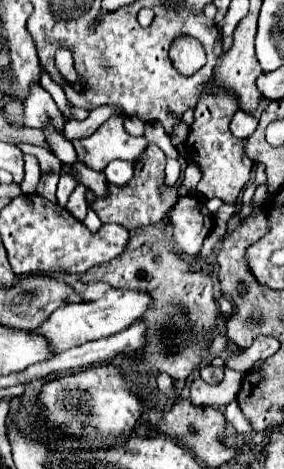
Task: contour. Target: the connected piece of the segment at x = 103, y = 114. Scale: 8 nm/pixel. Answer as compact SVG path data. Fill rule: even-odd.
M99 107L99 109L93 109L91 115L85 119L85 121L77 121L77 119L69 119L65 123L65 133L63 137L67 141L75 141L75 139L83 139L87 135L93 135L97 131L97 127L107 121L111 115L121 115L119 111L115 111L113 107Z

